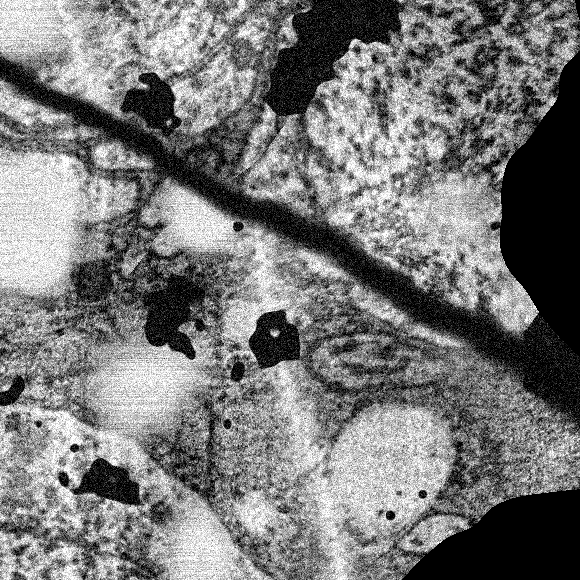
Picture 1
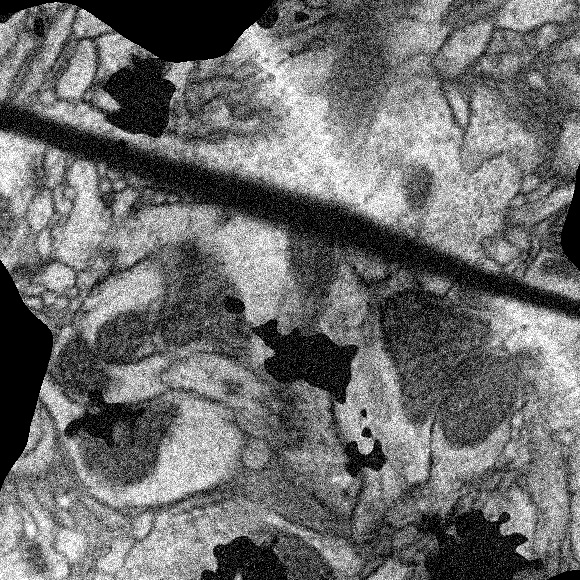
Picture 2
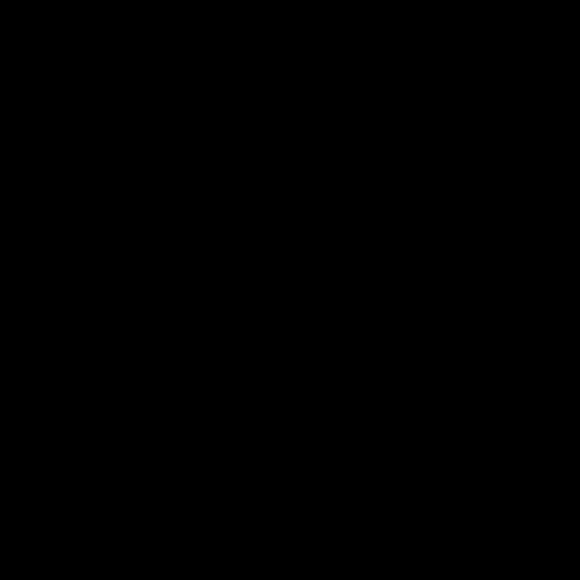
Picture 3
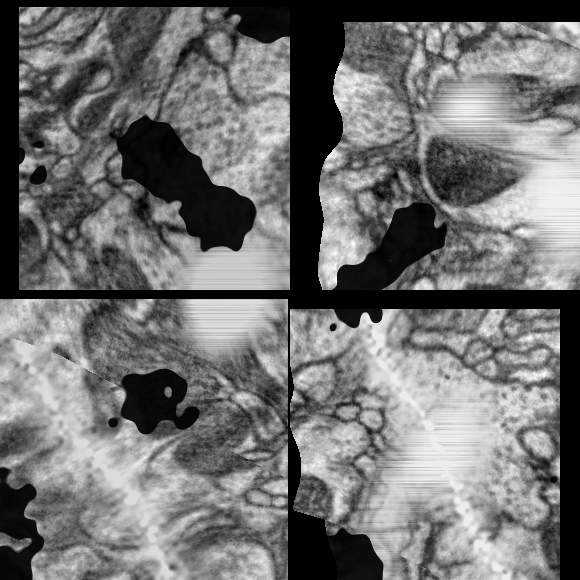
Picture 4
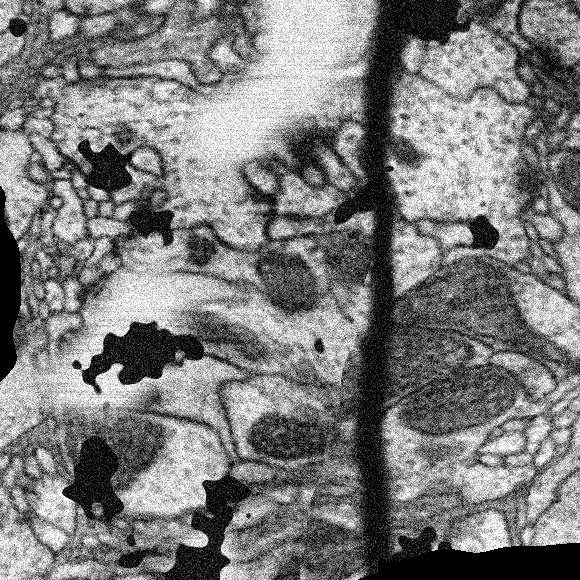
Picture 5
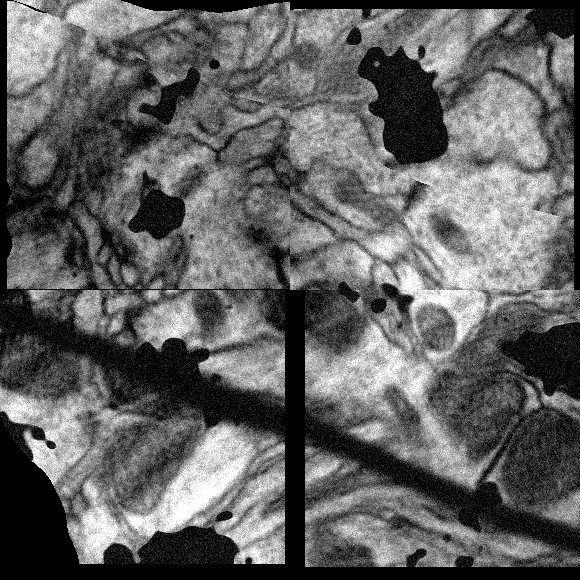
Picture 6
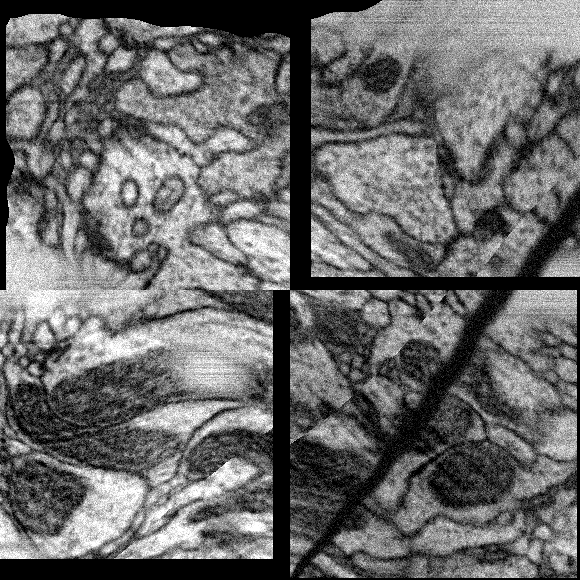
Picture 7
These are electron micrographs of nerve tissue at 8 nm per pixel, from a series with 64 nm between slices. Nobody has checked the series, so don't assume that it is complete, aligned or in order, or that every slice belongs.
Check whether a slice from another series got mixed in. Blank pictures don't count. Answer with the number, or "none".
1

